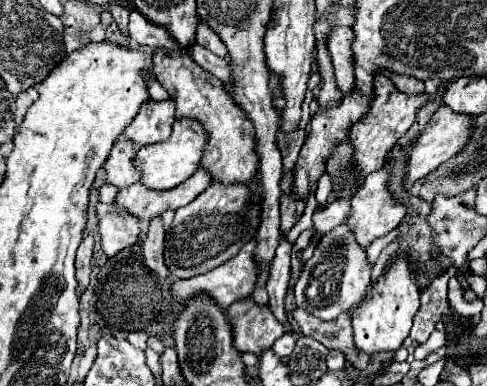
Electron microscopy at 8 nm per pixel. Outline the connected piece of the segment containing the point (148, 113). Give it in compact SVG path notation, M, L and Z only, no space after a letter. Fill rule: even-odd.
M151 101L141 107L137 117L125 129L125 137L137 147L167 141L171 135L171 125L175 121L175 105L167 101Z

